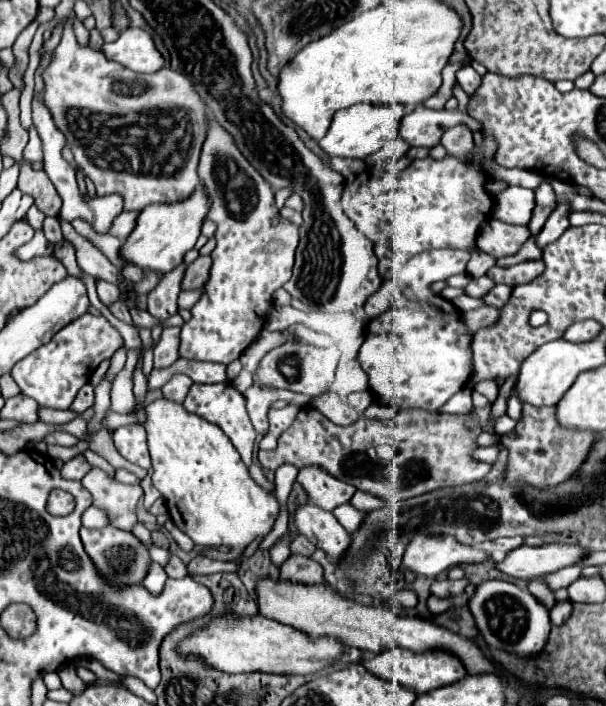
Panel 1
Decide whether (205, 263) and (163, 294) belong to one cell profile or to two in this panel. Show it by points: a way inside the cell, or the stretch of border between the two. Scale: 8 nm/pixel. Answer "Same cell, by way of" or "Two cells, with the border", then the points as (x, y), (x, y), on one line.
Two cells, with the border (181, 290), (182, 279), (184, 278), (188, 265), (190, 265), (190, 263), (193, 263), (196, 259), (198, 259), (200, 255)

